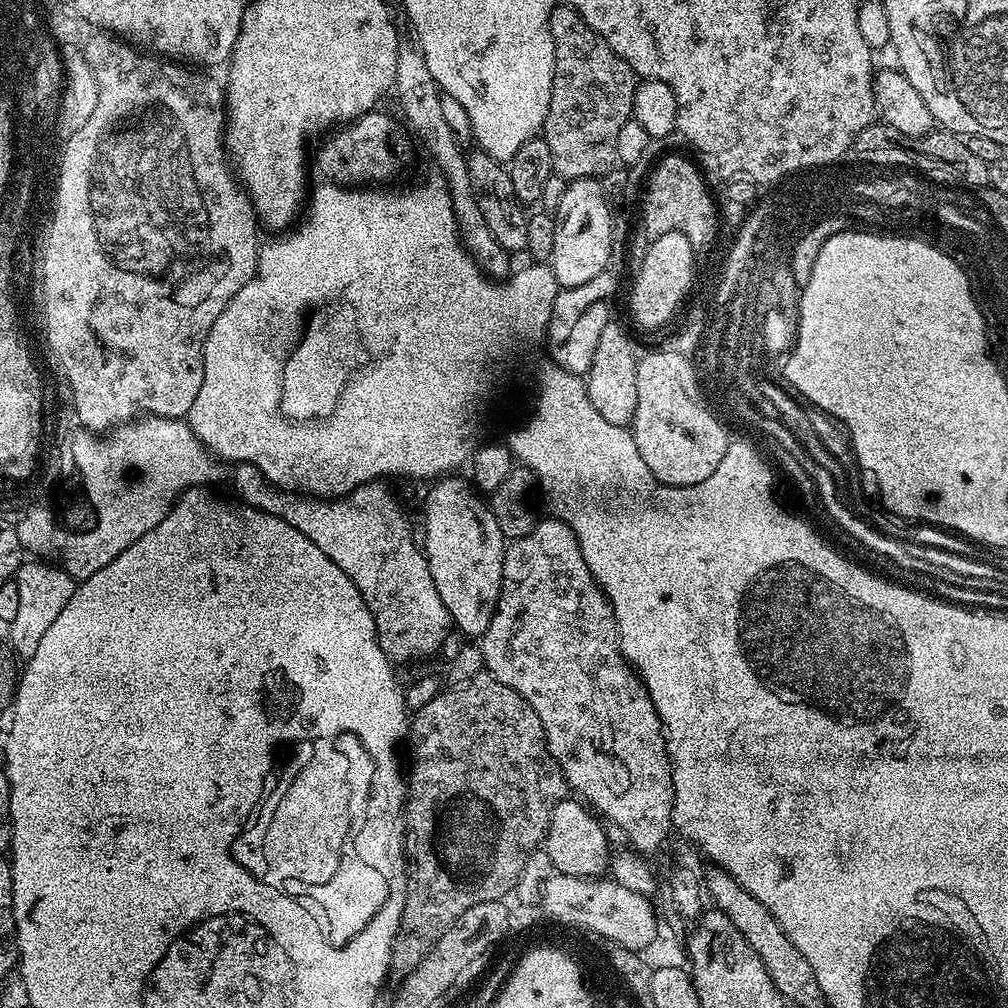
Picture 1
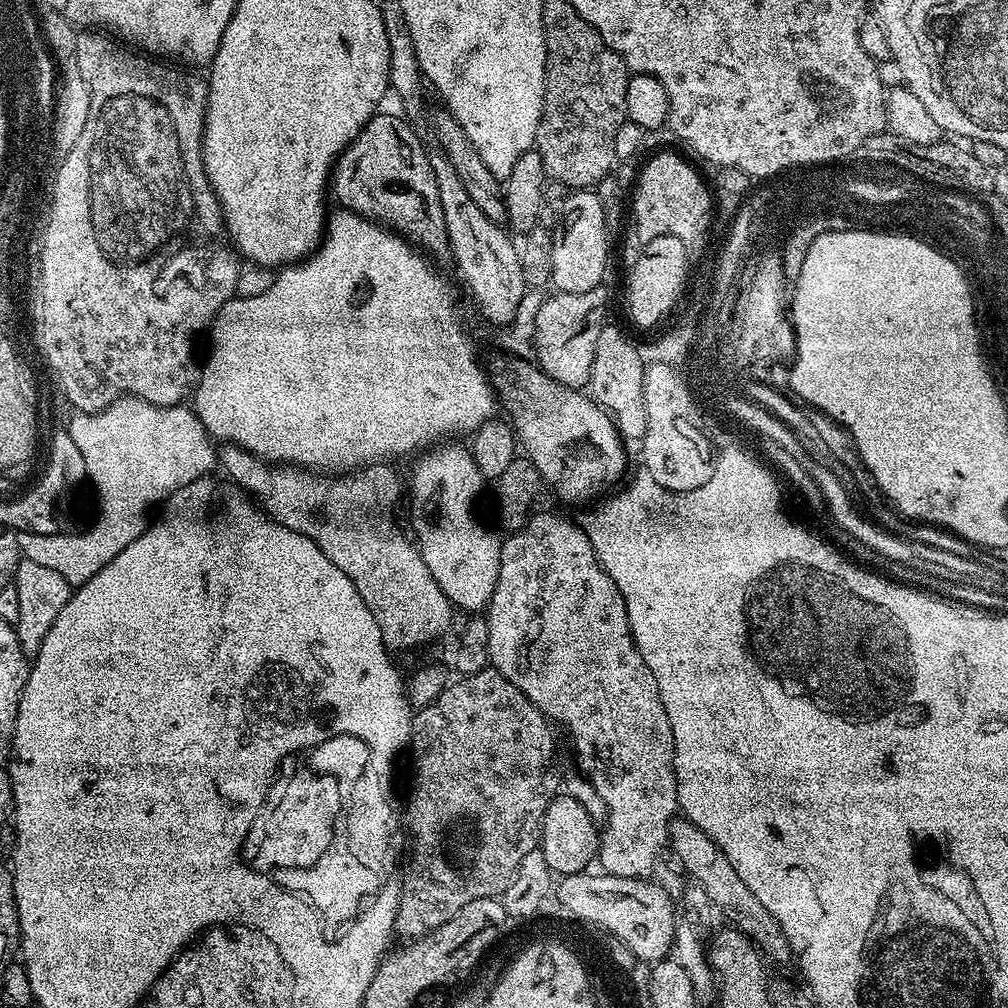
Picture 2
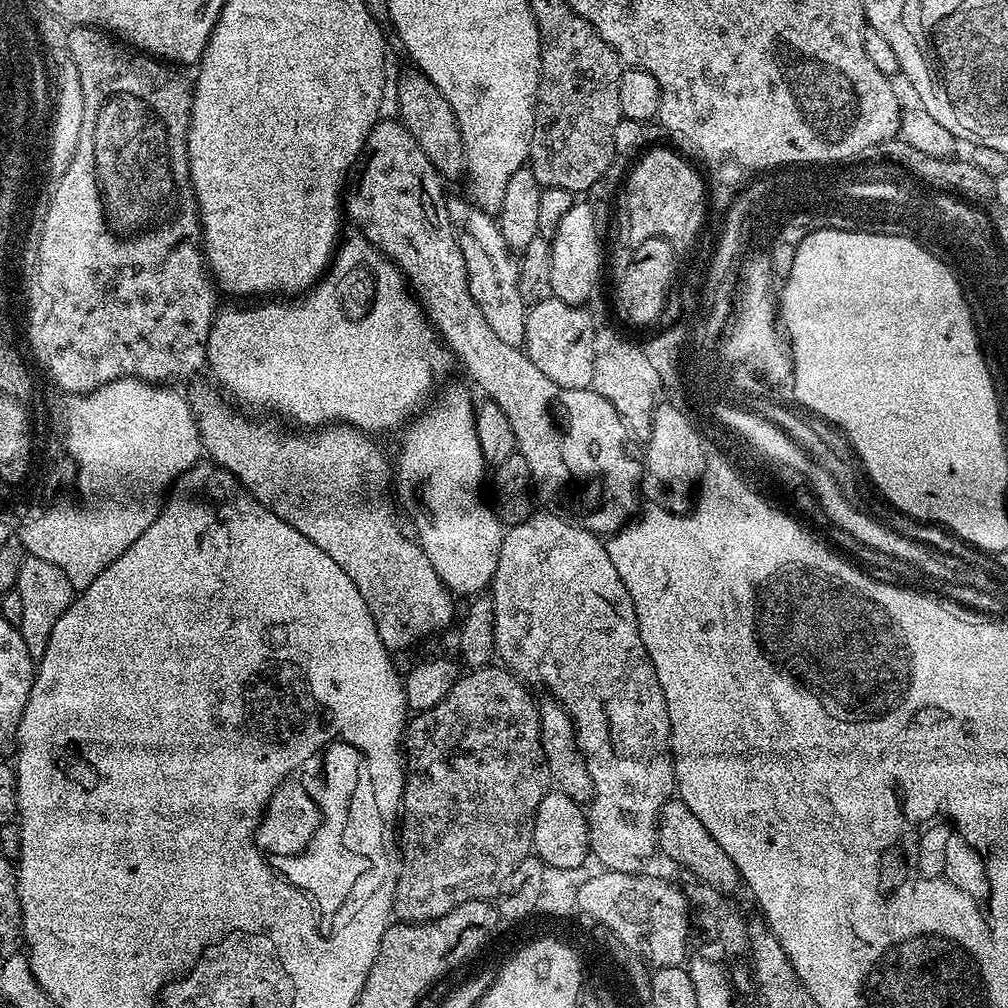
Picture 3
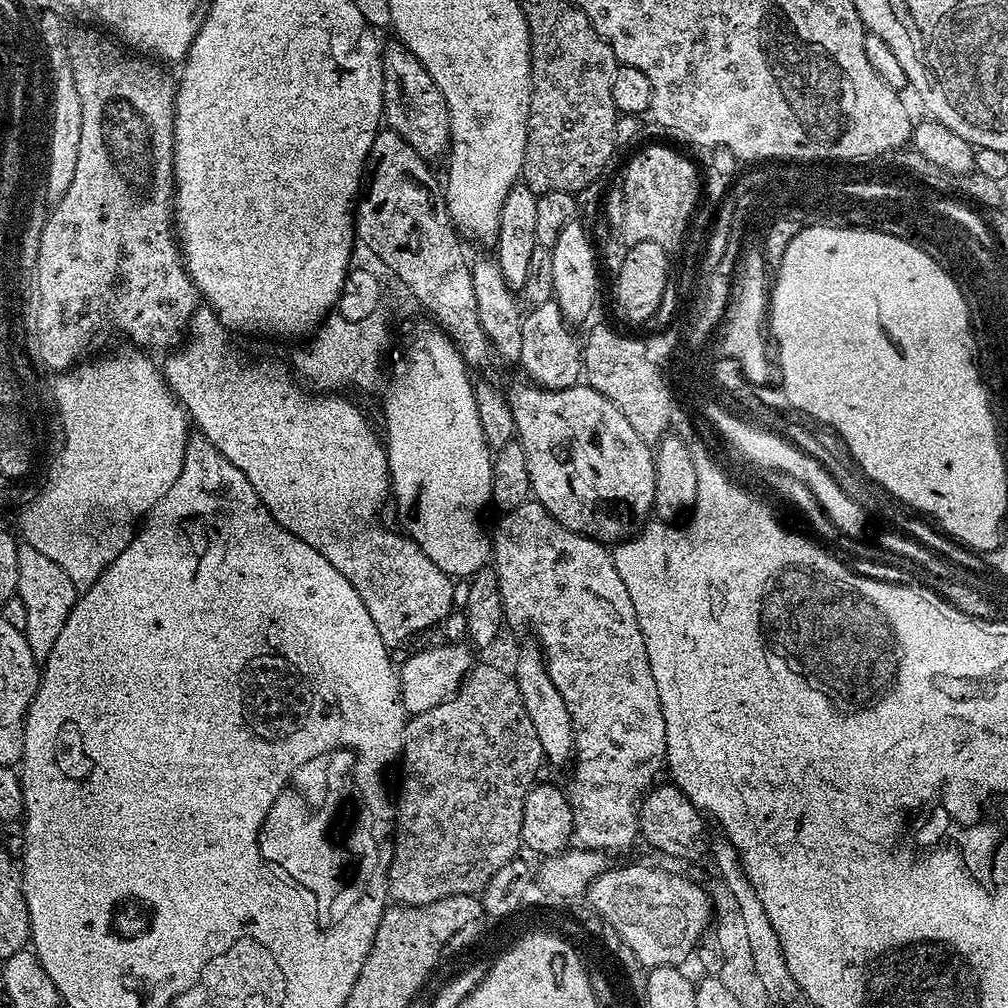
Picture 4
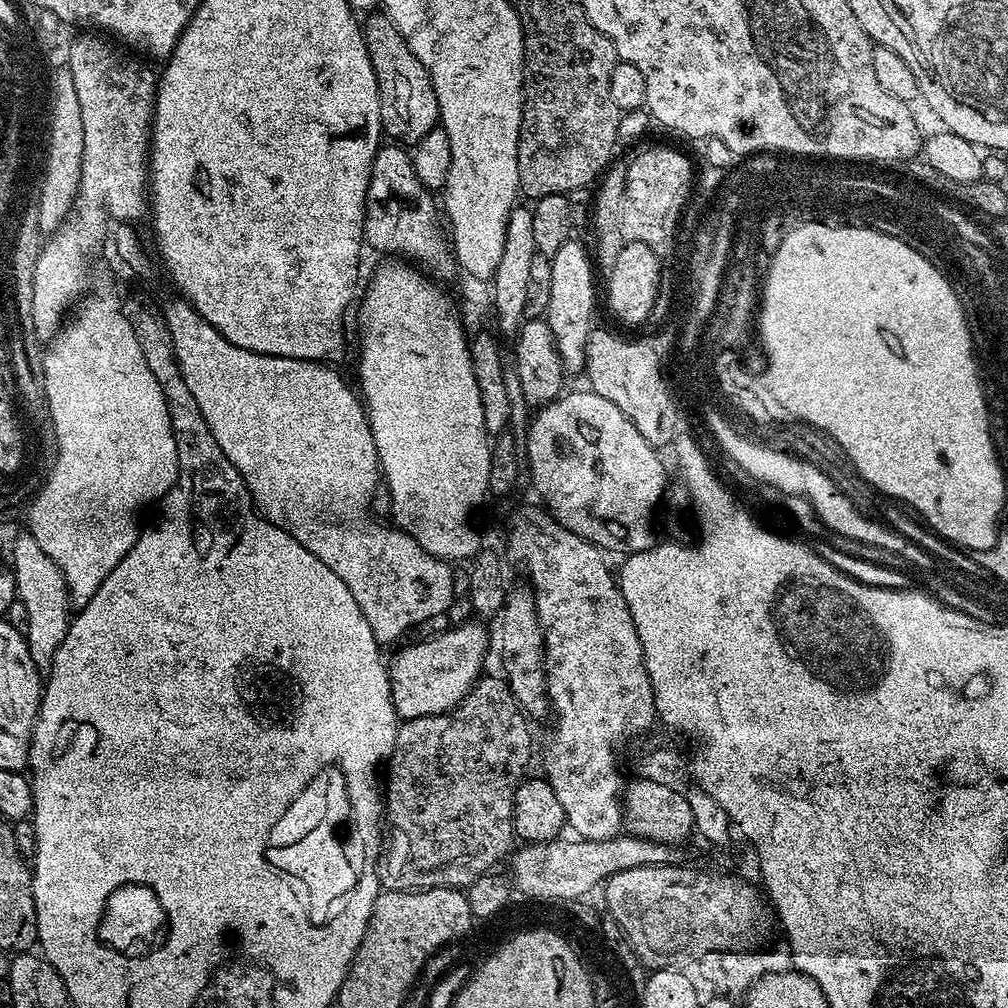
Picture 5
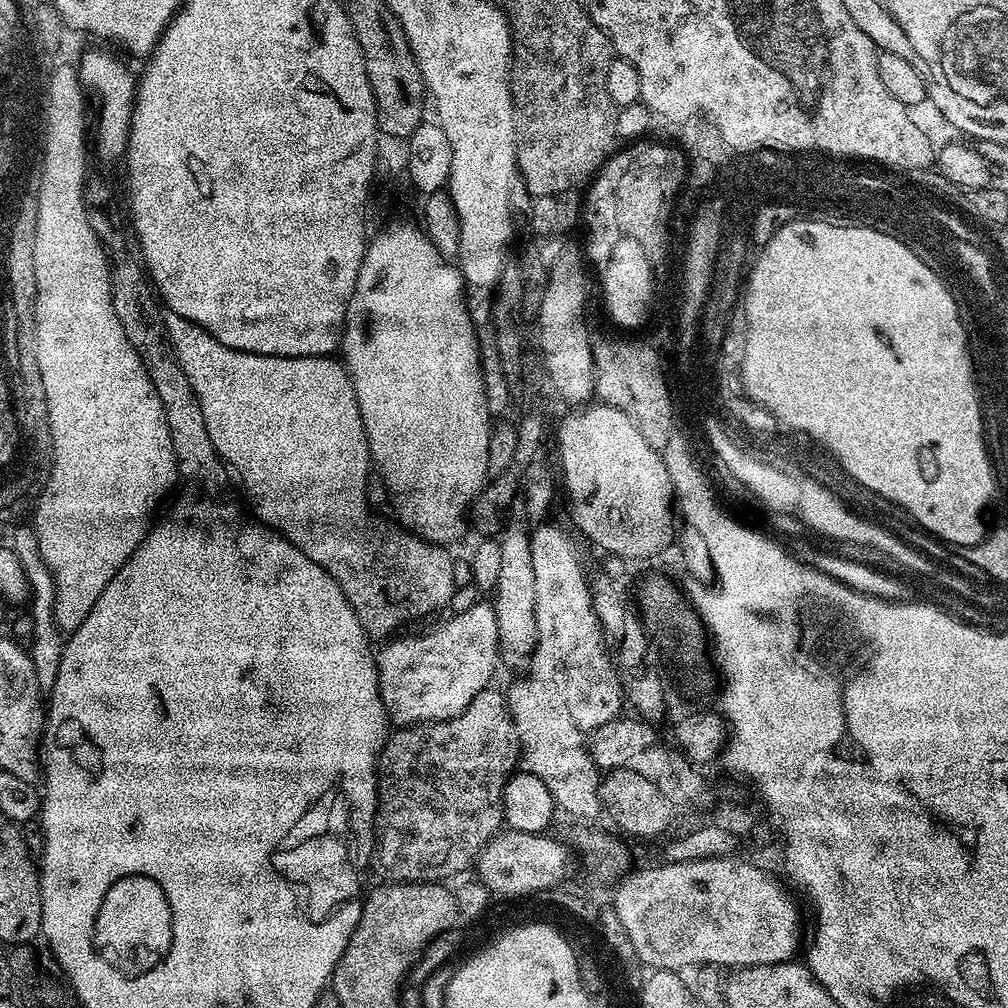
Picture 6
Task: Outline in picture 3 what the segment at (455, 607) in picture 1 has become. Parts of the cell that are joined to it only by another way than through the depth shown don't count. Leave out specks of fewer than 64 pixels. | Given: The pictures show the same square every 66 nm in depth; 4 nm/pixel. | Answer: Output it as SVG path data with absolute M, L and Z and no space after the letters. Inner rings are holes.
M460 388L440 397L434 404L429 403L403 429L405 432L404 441L400 444L400 468L398 464L394 472L394 488L398 493L398 500L404 503L405 514L412 519L411 531L416 543L420 545L426 558L430 558L430 566L434 566L434 571L438 578L442 578L448 591L457 597L468 596L467 598L483 593L491 585L506 531L500 517L487 508L480 497L480 483L484 480L486 463L475 432L475 416L474 401Z

